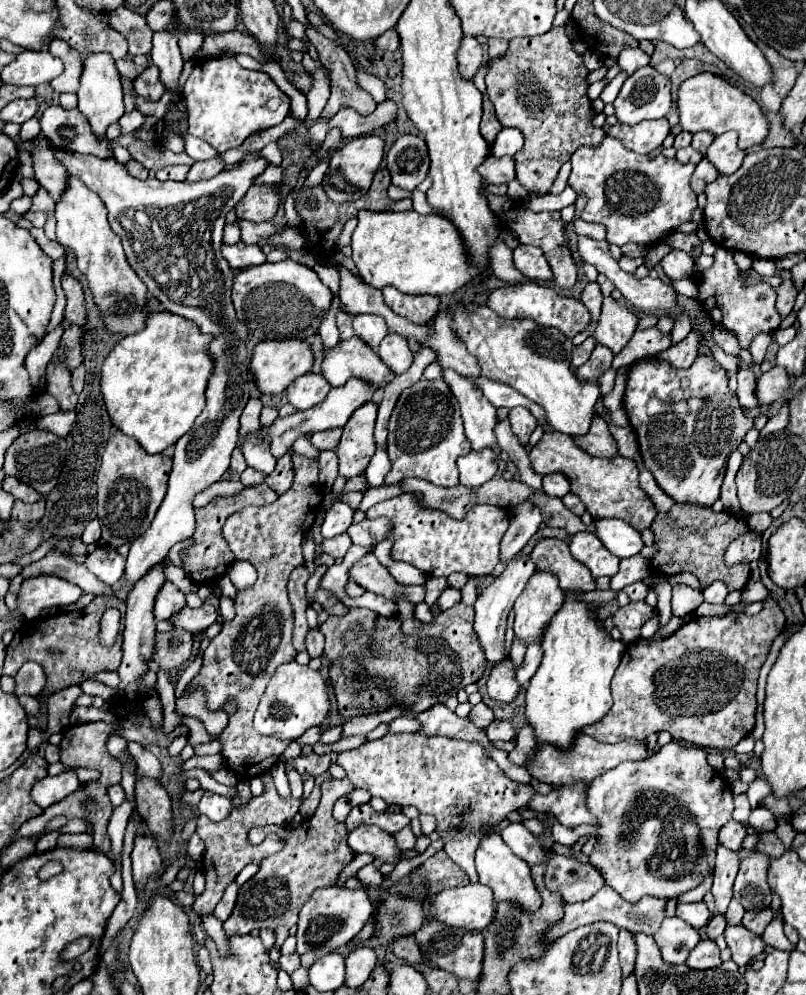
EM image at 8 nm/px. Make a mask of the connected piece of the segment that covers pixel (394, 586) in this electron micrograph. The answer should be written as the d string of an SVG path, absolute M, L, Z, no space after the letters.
M366 553L352 569L350 579L354 579L360 587L366 591L372 591L376 595L382 595L390 601L396 601L398 597L404 597L414 607L424 601L424 587L406 587L396 583L396 579L388 573L388 569L374 557L374 553Z

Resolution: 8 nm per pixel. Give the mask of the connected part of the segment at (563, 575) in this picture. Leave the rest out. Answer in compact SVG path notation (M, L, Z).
M540 537L534 541L530 559L536 563L538 573L552 573L560 581L560 589L580 589L580 591L592 591L594 589L594 577L592 573L578 563L568 549L566 541L554 539L554 537Z

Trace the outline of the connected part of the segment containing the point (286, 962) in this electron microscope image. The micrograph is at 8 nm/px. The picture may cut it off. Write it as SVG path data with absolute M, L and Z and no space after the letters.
M294 953L294 955L282 955L280 957L280 967L288 973L288 975L292 975L298 967L300 967L300 955L298 953Z

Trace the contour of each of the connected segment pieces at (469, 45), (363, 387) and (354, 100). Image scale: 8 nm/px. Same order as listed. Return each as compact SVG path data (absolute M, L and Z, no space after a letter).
M464 35L458 49L458 69L466 79L472 79L482 65L482 49L476 37Z
M350 379L344 387L338 387L338 389L330 389L330 393L326 395L326 399L306 411L296 411L288 417L278 417L272 425L268 427L260 427L260 433L268 435L268 441L270 441L270 451L274 453L274 457L282 457L290 451L292 443L302 437L302 435L308 435L312 431L326 431L326 429L334 429L334 427L344 427L348 417L352 415L354 409L358 409L362 403L368 403L368 401L376 401L380 397L378 389L360 381L360 379Z
M306 25L306 35L308 35L308 41L318 49L320 63L330 69L330 79L332 79L332 87L334 87L334 89L332 89L332 95L330 95L330 99L328 99L328 103L326 103L322 115L320 115L316 121L304 121L304 127L310 127L310 125L314 125L314 123L318 123L318 121L330 121L330 119L338 113L340 107L354 107L360 115L372 113L374 107L376 107L376 101L374 101L364 89L358 87L358 83L356 83L356 69L354 69L354 65L352 65L348 53L344 51L344 47L338 45L336 41L326 39L326 37L324 37L322 33L318 33L312 25Z

